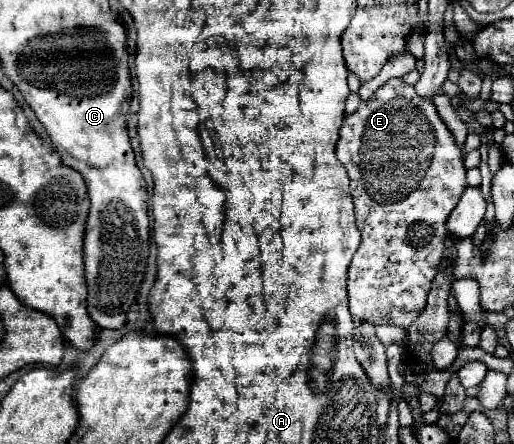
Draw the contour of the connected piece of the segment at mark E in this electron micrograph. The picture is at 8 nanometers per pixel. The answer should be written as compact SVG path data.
M390 79L386 85L382 85L368 101L362 101L360 107L352 113L346 115L342 121L342 127L338 129L338 145L336 145L336 157L340 159L340 163L346 167L348 177L350 177L350 195L354 199L354 211L356 211L356 227L362 233L362 243L358 247L358 251L352 257L352 263L348 267L348 305L350 305L350 313L356 321L368 321L372 325L400 325L404 329L408 329L418 315L422 313L424 305L426 305L426 295L432 287L432 279L438 273L440 267L440 259L442 259L442 251L444 251L444 241L448 237L446 233L446 217L452 213L452 209L456 207L460 195L466 189L466 167L464 167L464 157L462 157L462 149L454 143L452 133L448 131L448 127L442 123L436 107L432 101L422 101L422 97L418 97L418 93L414 93L414 85L406 85L402 79Z

